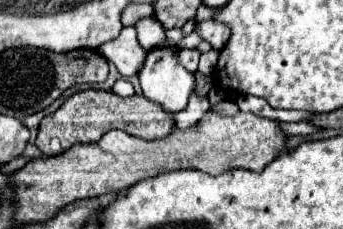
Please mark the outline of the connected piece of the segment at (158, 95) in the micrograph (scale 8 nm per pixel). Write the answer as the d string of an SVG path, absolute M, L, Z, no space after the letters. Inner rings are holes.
M177 48L149 50L139 72L143 96L157 104L187 104L197 88L195 72L187 72L179 64Z

